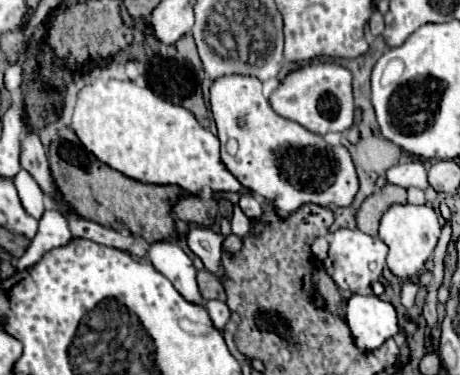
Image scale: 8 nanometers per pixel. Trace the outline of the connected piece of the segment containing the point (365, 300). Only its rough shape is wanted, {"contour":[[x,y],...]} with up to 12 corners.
{"contour":[[353,294],[345,322],[365,354],[399,332],[395,306]]}

